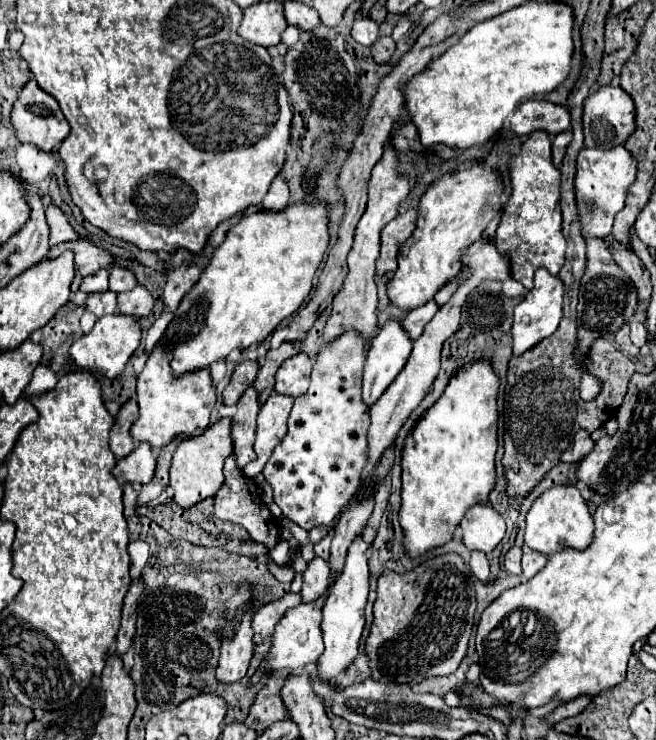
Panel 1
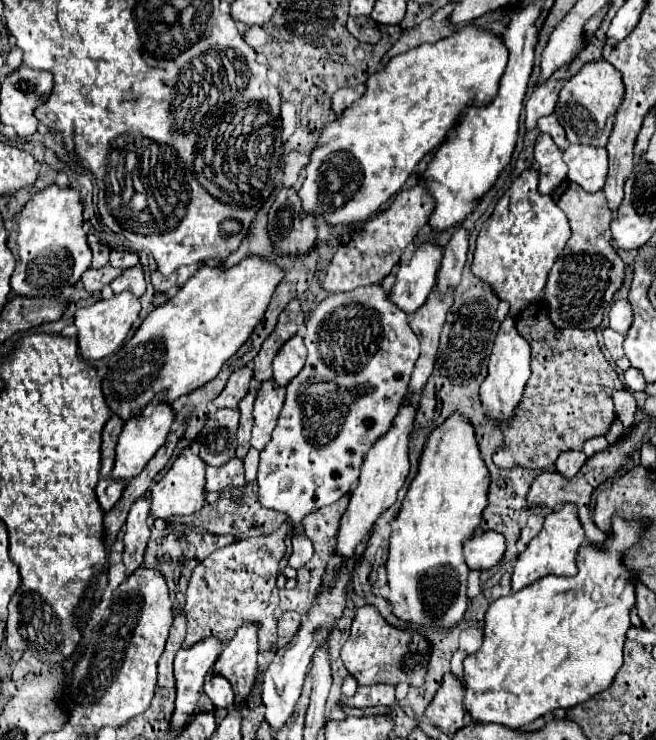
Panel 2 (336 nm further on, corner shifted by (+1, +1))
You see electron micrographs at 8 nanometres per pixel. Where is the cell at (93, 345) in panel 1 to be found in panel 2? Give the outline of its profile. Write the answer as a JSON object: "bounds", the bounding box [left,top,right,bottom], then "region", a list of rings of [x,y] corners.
{"bounds":[74,290,140,360],"region":[[[126,290],[122,294],[114,294],[108,300],[98,300],[88,308],[80,308],[74,316],[74,324],[78,328],[78,350],[82,358],[98,360],[98,358],[104,358],[116,352],[122,346],[122,342],[126,340],[134,320],[138,318],[138,312],[140,312],[140,300],[134,298],[134,294]]]}

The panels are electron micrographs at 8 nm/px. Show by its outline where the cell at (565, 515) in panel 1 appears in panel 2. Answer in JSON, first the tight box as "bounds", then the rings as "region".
{"bounds":[511,504,586,592],"region":[[[564,504],[558,512],[550,512],[544,520],[544,528],[538,534],[538,542],[530,542],[526,550],[518,556],[511,576],[512,592],[518,592],[532,582],[540,580],[542,576],[554,574],[554,576],[575,576],[578,573],[576,556],[580,545],[586,540],[582,524],[576,514],[574,504]]]}

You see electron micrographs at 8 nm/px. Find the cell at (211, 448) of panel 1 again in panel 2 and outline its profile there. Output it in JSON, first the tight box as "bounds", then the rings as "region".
{"bounds":[150,448,206,520],"region":[[[184,448],[180,456],[174,460],[172,468],[166,472],[166,476],[156,486],[152,486],[150,516],[168,520],[170,516],[176,516],[176,514],[184,516],[184,514],[198,512],[204,504],[204,470],[206,470],[206,464],[196,454],[192,454],[190,448]]]}

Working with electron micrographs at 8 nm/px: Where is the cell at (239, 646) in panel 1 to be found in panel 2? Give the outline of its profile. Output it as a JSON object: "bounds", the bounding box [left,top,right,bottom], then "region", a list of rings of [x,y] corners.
{"bounds":[204,676,234,708],"region":[[[210,676],[208,682],[204,684],[204,692],[218,708],[230,708],[234,704],[234,692],[226,678]]]}

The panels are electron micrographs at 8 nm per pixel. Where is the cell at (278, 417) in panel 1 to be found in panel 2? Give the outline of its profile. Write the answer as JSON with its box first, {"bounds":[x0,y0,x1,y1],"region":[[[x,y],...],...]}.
{"bounds":[250,380,284,450],"region":[[[274,380],[262,382],[256,392],[256,402],[252,412],[254,428],[252,428],[250,444],[256,450],[262,450],[270,442],[270,436],[282,406],[284,406],[284,388],[278,386]]]}

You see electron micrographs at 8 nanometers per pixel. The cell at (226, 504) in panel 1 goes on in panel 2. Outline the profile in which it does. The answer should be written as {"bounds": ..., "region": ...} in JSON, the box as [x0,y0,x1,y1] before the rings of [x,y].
{"bounds":[206,458,244,492],"region":[[[232,458],[224,466],[208,466],[206,468],[206,492],[218,492],[224,490],[226,486],[232,488],[242,488],[244,486],[244,466],[242,460]]]}

